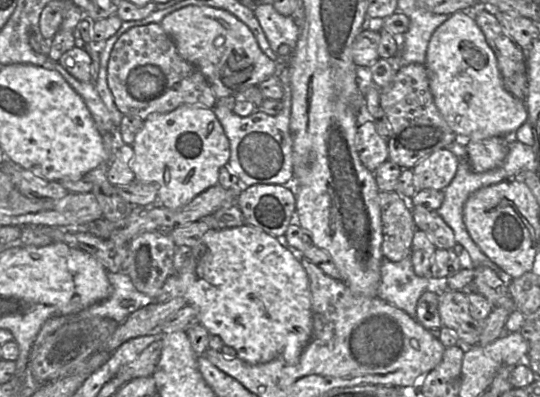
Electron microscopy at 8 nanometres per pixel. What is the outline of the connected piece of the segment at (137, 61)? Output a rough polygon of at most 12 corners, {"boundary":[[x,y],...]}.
{"boundary":[[157,23],[110,54],[118,110],[143,121],[182,105],[214,109],[202,72]]}

